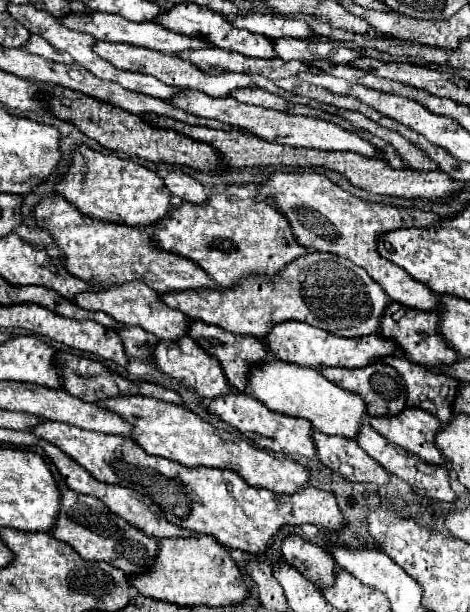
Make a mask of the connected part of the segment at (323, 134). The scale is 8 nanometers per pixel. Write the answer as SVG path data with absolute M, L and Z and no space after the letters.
M193 92L185 94L185 98L177 98L177 102L171 102L173 106L181 106L189 110L191 114L201 114L203 118L213 118L221 122L229 122L233 126L241 126L243 130L257 134L259 138L267 142L277 142L277 144L287 144L287 146L303 146L303 148L317 148L317 150L341 150L341 152L357 152L361 156L369 158L383 158L383 152L375 148L371 142L359 138L357 134L333 124L333 122L323 122L319 118L311 116L295 116L287 112L277 112L261 106L249 106L241 104L235 98L213 98L209 94Z

